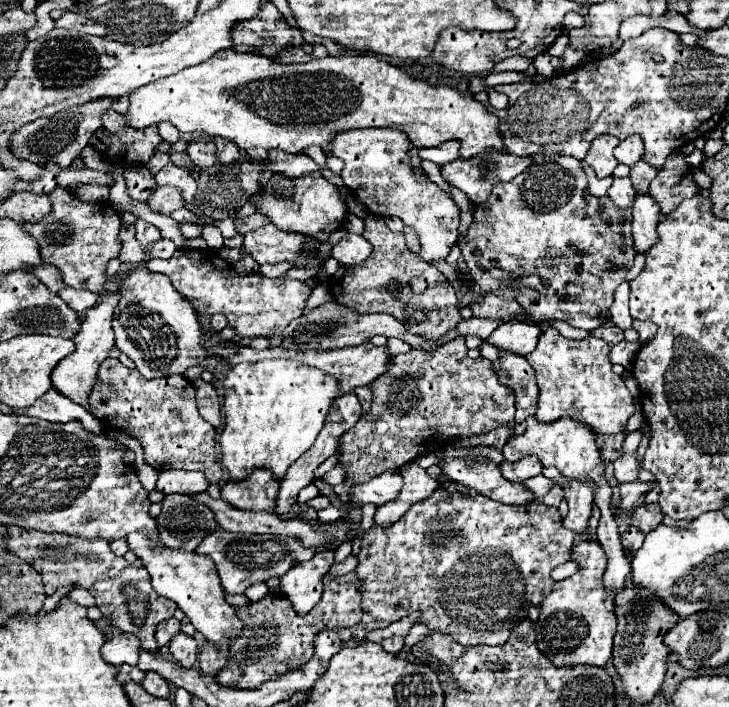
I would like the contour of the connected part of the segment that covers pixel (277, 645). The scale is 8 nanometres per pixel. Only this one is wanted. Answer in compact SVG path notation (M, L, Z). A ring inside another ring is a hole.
M356 572L344 574L334 578L332 574L324 576L324 592L322 592L322 600L306 614L300 616L294 612L290 600L282 594L282 592L268 592L260 602L250 602L246 608L236 608L236 616L242 620L242 632L240 636L232 638L230 642L230 654L228 654L228 662L226 666L216 674L216 680L224 686L236 686L236 688L256 688L262 686L268 678L276 678L282 676L284 672L308 662L314 654L314 638L318 632L326 630L326 628L350 628L356 626L362 618L362 608L360 608L360 586L358 586L358 578Z

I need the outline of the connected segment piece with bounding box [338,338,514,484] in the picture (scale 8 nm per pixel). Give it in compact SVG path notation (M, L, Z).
M456 338L436 352L410 350L408 354L394 356L390 368L370 384L370 390L374 394L370 412L364 414L356 426L340 438L338 446L340 464L346 466L346 476L358 484L368 482L388 468L398 470L412 462L418 456L418 446L422 444L434 446L436 442L480 436L504 424L514 426L514 392L498 382L490 360L482 356L472 360L466 356L464 338Z

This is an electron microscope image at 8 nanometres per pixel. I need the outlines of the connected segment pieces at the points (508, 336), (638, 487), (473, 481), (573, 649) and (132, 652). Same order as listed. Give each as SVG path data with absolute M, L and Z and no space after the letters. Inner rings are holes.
M504 322L500 324L488 338L488 342L500 350L508 350L520 356L526 356L532 352L538 344L542 330L538 324L526 324L526 322Z
M636 480L636 482L620 484L620 492L622 492L620 510L634 508L634 504L640 500L640 496L644 496L650 490L652 490L652 482L640 482L640 480Z
M448 458L442 472L450 476L454 482L464 484L466 488L474 488L476 492L502 504L520 506L534 502L534 494L522 484L512 484L504 480L498 464L494 462L474 464L474 462L464 462L462 458Z
M580 542L572 548L570 560L578 564L578 572L562 582L554 582L552 592L540 604L536 644L556 666L606 666L612 658L612 638L616 634L614 596L608 594L602 584L606 554L598 542Z
M118 634L102 646L102 656L104 660L108 660L108 664L114 666L136 666L140 656L140 640L134 634Z

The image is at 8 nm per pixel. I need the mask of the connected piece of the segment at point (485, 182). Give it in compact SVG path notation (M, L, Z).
M490 150L490 152L484 152L484 154L480 154L476 158L470 158L470 160L460 160L458 158L454 162L448 162L448 164L440 166L440 174L450 186L462 190L472 204L482 204L490 196L494 184L512 180L514 176L524 172L530 164L532 164L532 158L518 158L514 154L504 154L504 152L492 152Z

